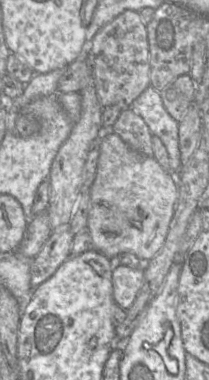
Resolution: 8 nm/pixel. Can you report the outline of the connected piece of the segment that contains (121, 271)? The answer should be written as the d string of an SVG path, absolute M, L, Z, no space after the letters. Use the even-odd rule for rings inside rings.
M117 265L112 273L113 298L124 310L130 309L144 283L144 269Z

